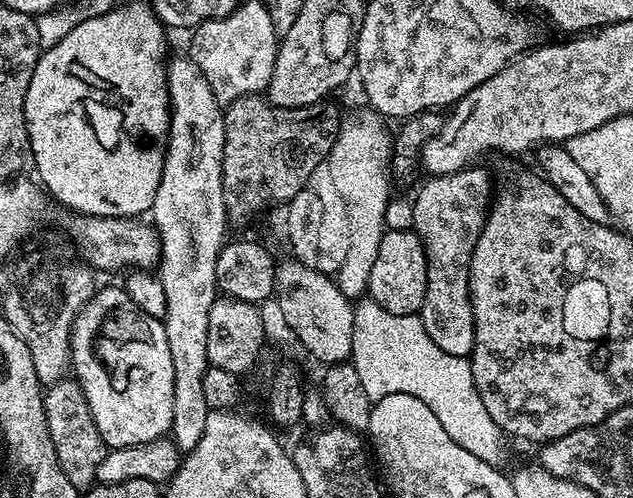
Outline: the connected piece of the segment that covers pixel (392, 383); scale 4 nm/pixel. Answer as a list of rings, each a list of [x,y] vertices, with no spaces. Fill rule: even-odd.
[[[365,296],[353,308],[353,352],[351,365],[355,372],[359,372],[359,381],[367,391],[369,401],[372,403],[383,400],[388,394],[406,394],[415,396],[435,412],[439,424],[447,431],[447,436],[455,440],[467,452],[479,456],[484,462],[496,463],[497,457],[505,450],[506,439],[503,437],[499,424],[491,420],[487,414],[487,407],[479,398],[475,388],[475,380],[471,374],[471,364],[468,358],[451,356],[451,352],[443,352],[431,336],[423,328],[423,320],[417,314],[392,314],[387,312],[375,299]]]

